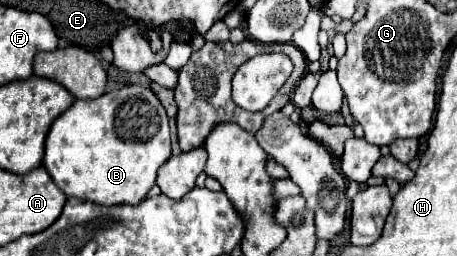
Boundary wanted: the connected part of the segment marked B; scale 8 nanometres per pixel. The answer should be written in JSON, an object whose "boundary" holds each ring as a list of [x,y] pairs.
{"boundary":[[[125,85],[97,99],[75,99],[49,129],[43,167],[67,197],[111,207],[143,201],[155,185],[157,169],[169,157],[169,121],[163,105],[149,87]]]}

